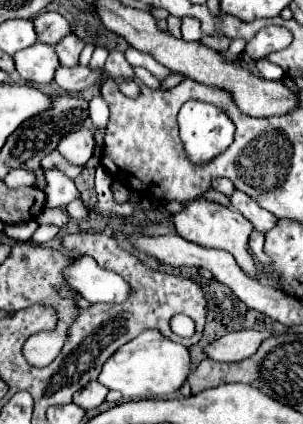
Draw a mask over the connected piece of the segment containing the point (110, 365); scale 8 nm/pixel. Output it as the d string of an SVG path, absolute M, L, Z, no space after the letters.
M144 331L130 343L122 345L102 367L98 383L108 389L120 391L124 399L156 399L166 397L182 387L190 371L188 349L180 343L164 339L158 331Z

